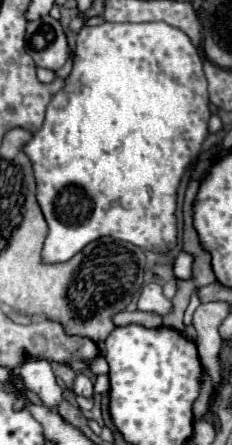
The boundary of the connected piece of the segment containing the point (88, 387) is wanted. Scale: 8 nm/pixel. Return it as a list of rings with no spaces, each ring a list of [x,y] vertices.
[[[78,374],[76,380],[74,380],[74,394],[78,396],[86,396],[86,398],[92,398],[94,390],[92,390],[92,382],[86,374]]]

